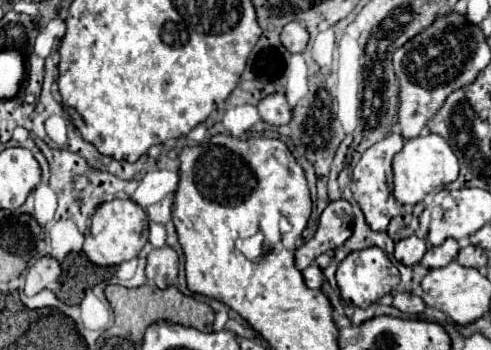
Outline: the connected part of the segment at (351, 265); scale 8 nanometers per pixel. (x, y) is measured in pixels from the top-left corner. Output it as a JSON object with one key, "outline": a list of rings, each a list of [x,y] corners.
{"outline":[[[372,246],[372,248],[364,248],[348,254],[336,270],[336,280],[344,302],[350,302],[352,306],[368,308],[372,302],[380,300],[384,294],[390,294],[392,288],[398,286],[400,274],[398,274],[398,268],[390,262],[390,258],[380,248]]]}

